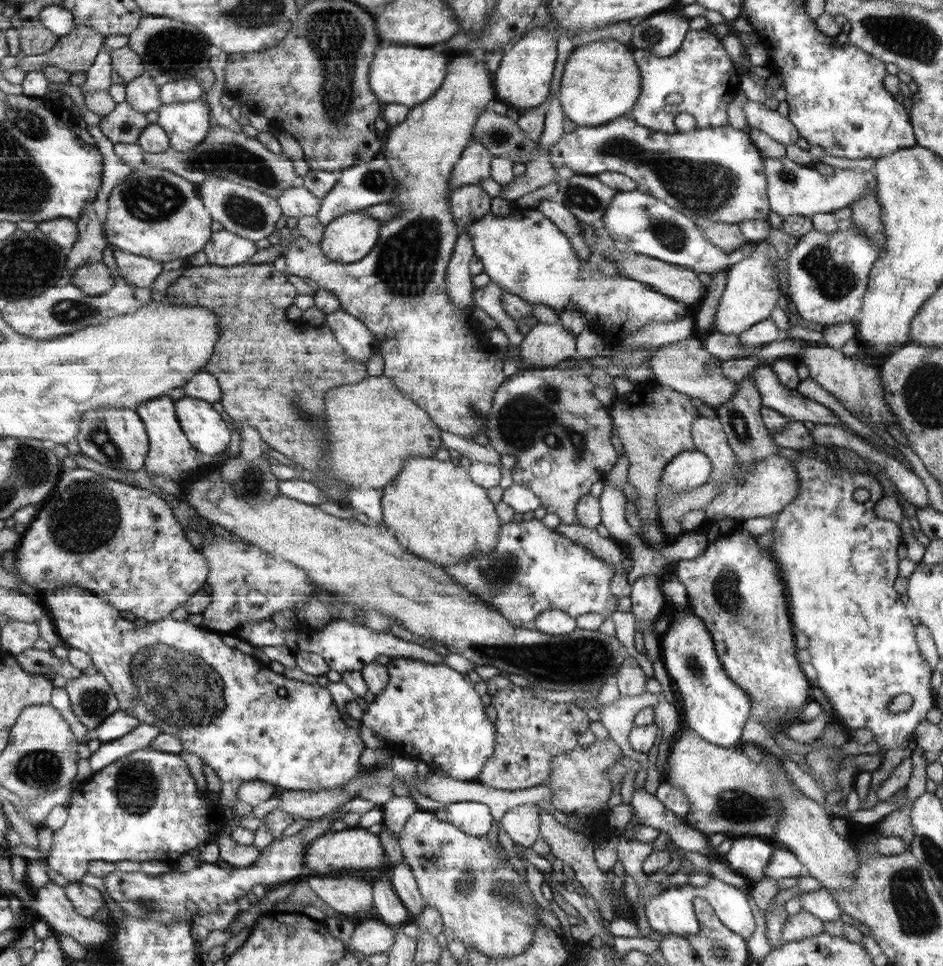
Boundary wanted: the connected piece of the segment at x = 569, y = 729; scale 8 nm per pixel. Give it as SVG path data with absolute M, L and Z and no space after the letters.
M508 676L488 679L490 708L495 713L497 730L495 754L485 764L478 781L490 788L515 791L544 784L553 772L552 760L575 750L580 734L590 730L587 710L574 703L552 703L533 697L531 692L513 683Z

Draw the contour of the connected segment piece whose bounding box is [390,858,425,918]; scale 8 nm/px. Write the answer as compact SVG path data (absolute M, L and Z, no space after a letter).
M405 858L399 860L398 865L393 866L390 880L394 893L400 898L402 905L406 907L411 917L419 918L422 915L422 911L424 911L425 903Z

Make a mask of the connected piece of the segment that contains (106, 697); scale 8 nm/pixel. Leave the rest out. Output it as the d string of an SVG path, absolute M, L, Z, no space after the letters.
M82 674L80 678L67 680L65 689L76 718L92 733L107 716L119 710L118 699L102 674Z

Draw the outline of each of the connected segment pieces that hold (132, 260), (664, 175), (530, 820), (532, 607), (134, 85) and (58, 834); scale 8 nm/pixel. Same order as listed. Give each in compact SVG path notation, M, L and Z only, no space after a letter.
M117 248L112 249L120 276L133 286L151 288L154 280L163 271L162 262L156 262L151 258L137 254L130 254Z
M630 115L617 118L615 121L607 122L606 125L600 126L587 126L576 127L576 130L571 133L564 133L562 138L549 150L549 157L554 168L561 166L567 166L571 168L575 173L583 175L597 175L603 172L619 172L629 176L636 182L636 190L644 192L654 198L667 202L670 206L676 208L689 216L690 218L698 218L702 216L715 220L716 222L739 224L745 220L764 220L768 216L768 198L766 198L766 170L765 160L762 158L762 152L758 152L759 147L752 142L752 138L748 138L747 130L738 130L732 128L730 125L716 127L711 129L694 129L685 133L674 131L672 134L666 134L663 131L650 130L648 127L642 126L640 123L632 119Z
M522 805L505 812L501 818L501 828L511 836L515 844L531 847L540 840L540 813L538 805Z
M533 519L528 522L511 521L500 525L498 543L488 553L479 552L471 558L466 558L458 564L447 564L442 568L451 574L455 581L462 583L473 595L494 605L508 620L516 626L531 626L531 622L543 610L559 608L574 618L580 614L602 614L610 616L616 611L618 597L612 594L610 583L614 578L614 569L605 560L598 558L590 549L580 545L555 530L547 527L541 520Z
M142 74L126 84L125 101L140 112L157 111L161 105L158 96L159 88L160 86L158 86L157 82L154 82L151 76Z
M154 747L135 750L101 768L88 781L79 785L78 794L72 796L68 803L67 821L53 832L47 864L70 883L80 882L92 861L114 863L157 860L174 865L177 858L195 849L200 842L212 840L222 830L225 817L220 806L214 806L212 802L208 804L200 796L192 774L178 754Z

